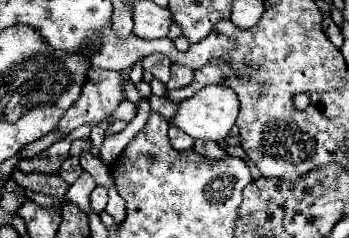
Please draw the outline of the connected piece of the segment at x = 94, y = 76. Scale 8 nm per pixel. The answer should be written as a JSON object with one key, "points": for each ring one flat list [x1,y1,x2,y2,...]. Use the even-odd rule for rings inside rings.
{"points":[[90,68,88,82,82,88,82,96,66,116,62,116,58,130,70,134,82,124,98,124,106,120,114,108,122,102,122,80,118,72]]}

